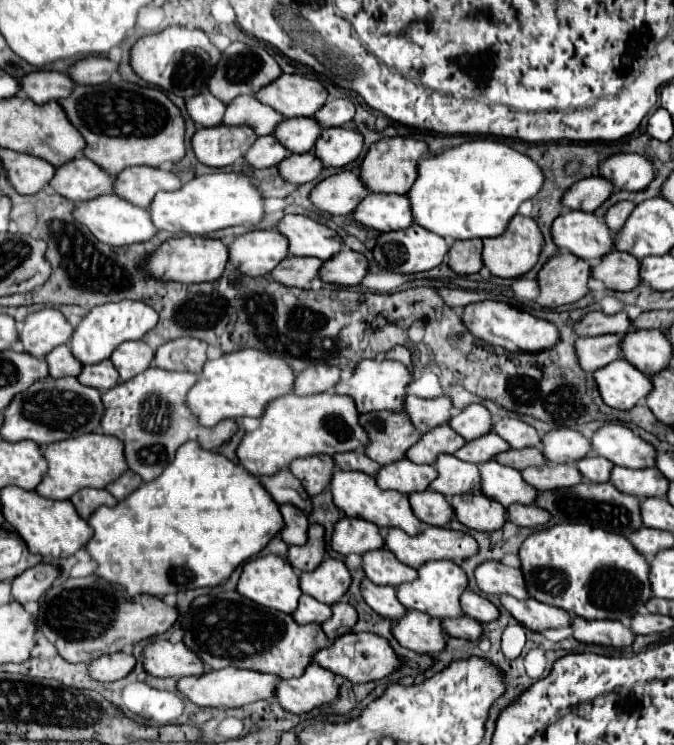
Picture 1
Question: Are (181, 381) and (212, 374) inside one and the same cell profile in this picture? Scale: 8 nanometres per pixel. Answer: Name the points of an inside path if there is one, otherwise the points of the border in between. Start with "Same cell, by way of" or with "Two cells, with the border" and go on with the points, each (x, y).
Two cells, with the border (199, 375), (198, 383), (190, 390), (190, 392), (188, 392), (186, 398), (186, 404), (191, 408), (191, 411), (199, 418)

